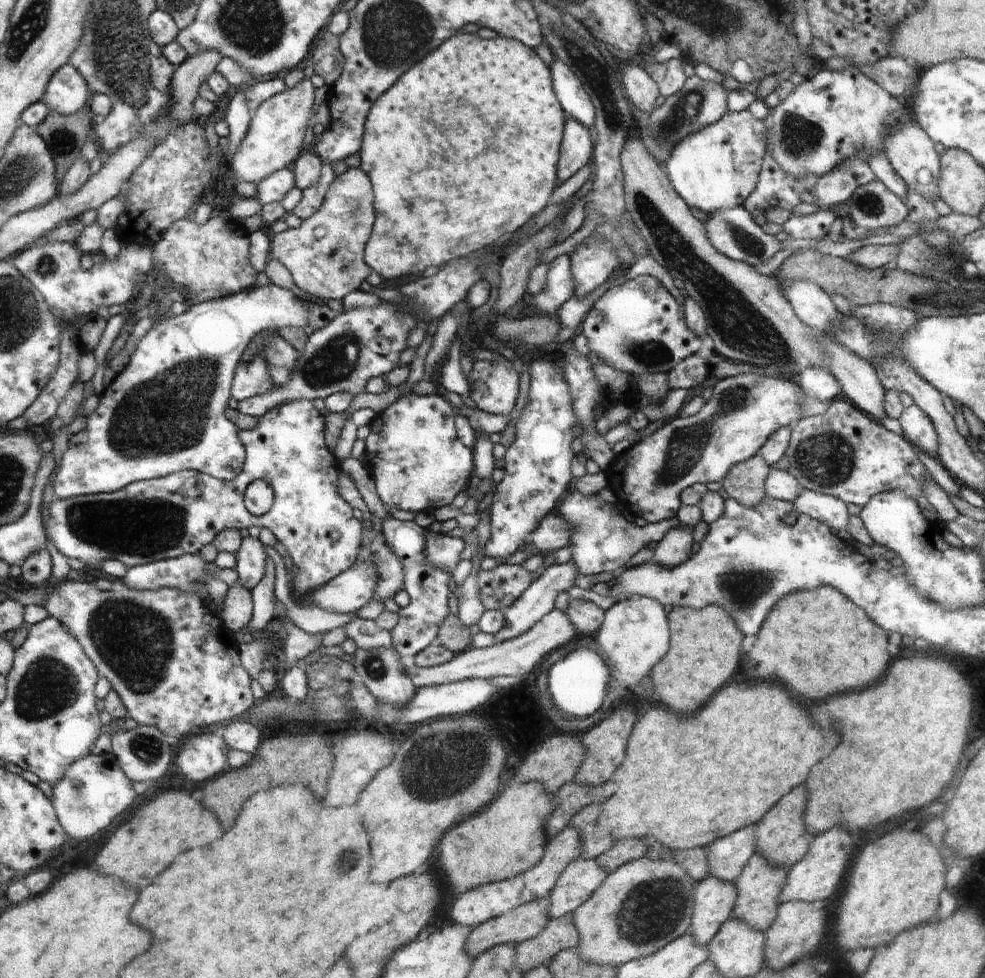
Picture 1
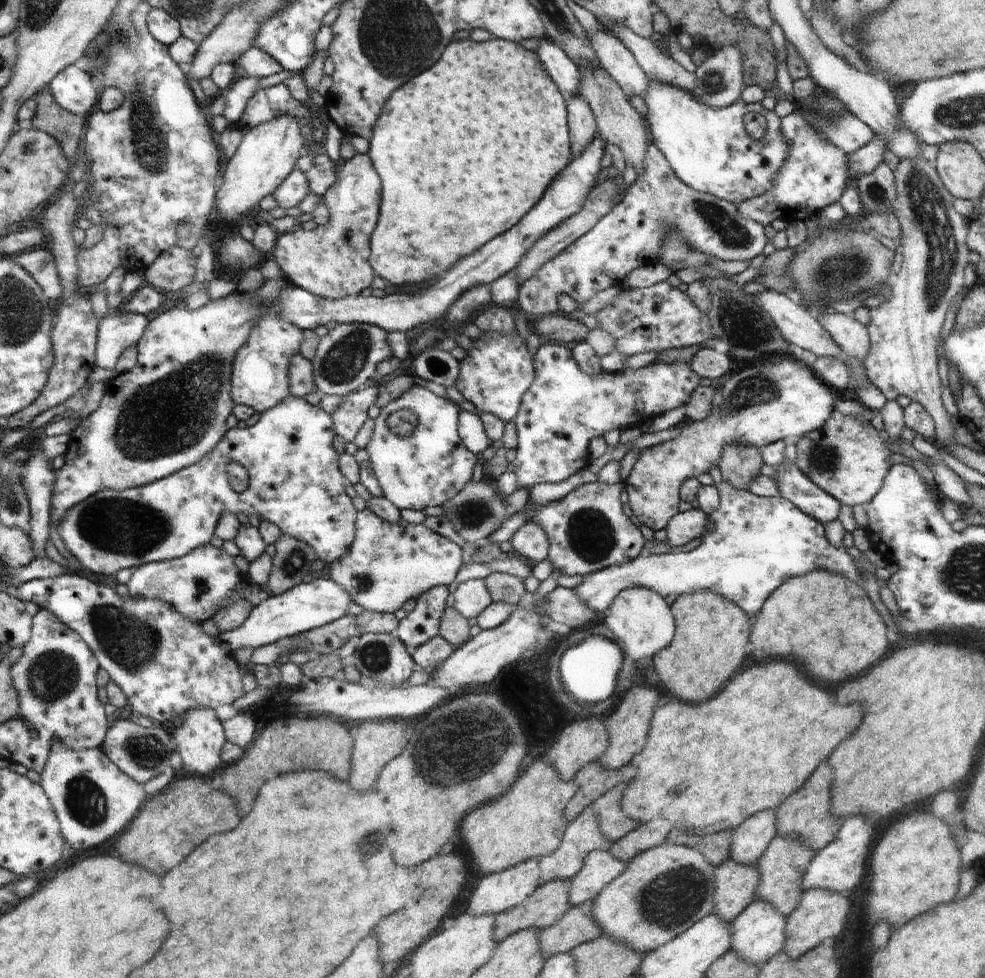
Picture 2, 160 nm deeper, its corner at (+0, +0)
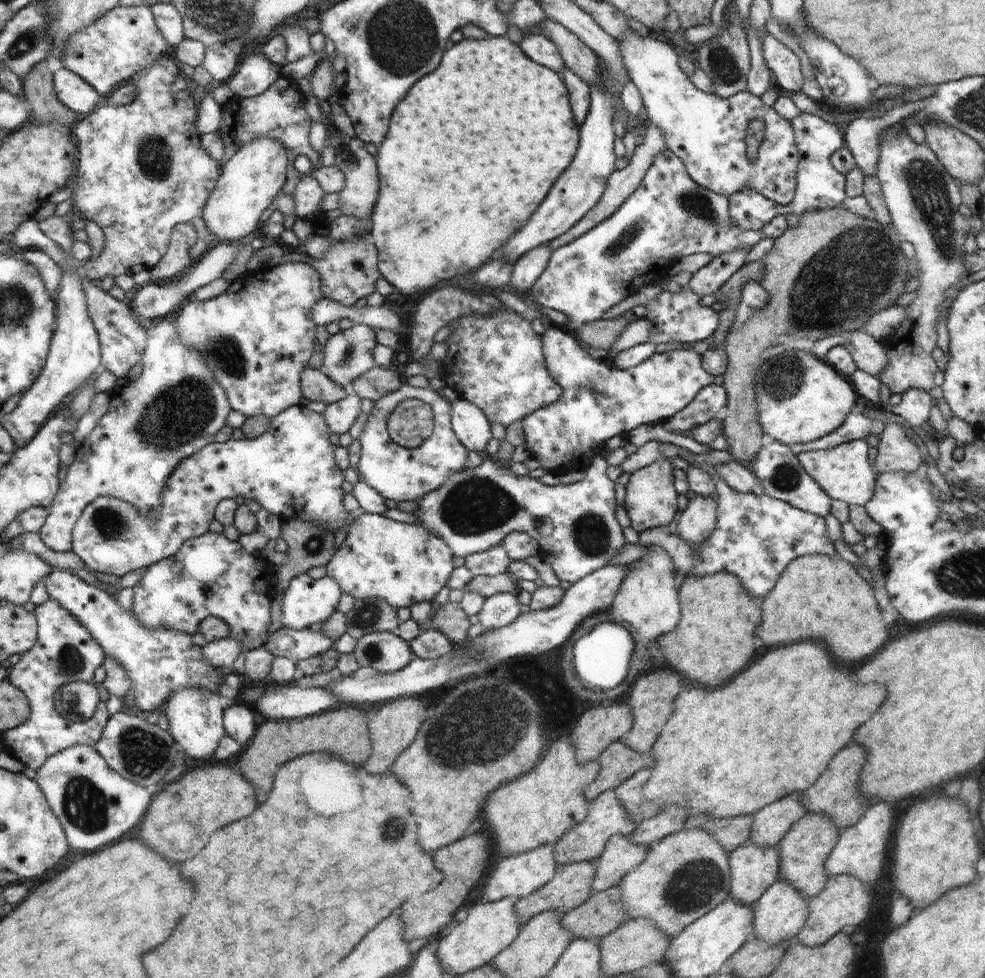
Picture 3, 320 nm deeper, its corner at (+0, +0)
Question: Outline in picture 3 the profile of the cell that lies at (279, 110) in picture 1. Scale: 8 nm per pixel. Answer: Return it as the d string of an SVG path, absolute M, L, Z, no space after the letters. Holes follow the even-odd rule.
M258 139L248 143L232 159L224 161L217 188L204 208L205 223L209 225L210 232L220 240L230 242L236 242L254 232L260 224L262 212L274 202L278 192L285 186L288 162L281 143L272 139Z

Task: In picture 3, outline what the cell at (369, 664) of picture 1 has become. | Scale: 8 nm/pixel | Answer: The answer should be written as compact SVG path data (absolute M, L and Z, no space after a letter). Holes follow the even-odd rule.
M382 631L361 636L352 654L360 667L369 666L383 673L391 673L404 668L412 652L408 642L393 632Z

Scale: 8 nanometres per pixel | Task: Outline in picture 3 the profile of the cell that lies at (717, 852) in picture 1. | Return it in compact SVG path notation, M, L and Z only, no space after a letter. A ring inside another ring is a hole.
M790 794L756 811L749 841L762 848L776 846L790 827L807 813L801 796Z

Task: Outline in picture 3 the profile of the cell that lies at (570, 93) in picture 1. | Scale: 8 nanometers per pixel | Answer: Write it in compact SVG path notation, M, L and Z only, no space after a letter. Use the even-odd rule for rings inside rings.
M524 34L518 42L522 52L525 52L530 60L539 65L548 67L554 72L564 74L566 68L558 47L548 37L542 34Z

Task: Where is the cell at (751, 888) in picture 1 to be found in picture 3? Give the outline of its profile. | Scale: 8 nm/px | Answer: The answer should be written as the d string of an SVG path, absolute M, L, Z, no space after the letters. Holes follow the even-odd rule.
M806 813L790 827L776 846L781 854L780 878L790 881L808 901L820 895L830 878L827 860L836 848L841 835L841 828L826 813Z

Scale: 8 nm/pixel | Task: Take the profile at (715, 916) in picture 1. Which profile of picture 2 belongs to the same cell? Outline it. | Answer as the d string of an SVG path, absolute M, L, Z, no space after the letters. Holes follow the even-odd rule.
M732 858L716 867L714 913L730 924L757 899L759 870L756 864L740 864Z

